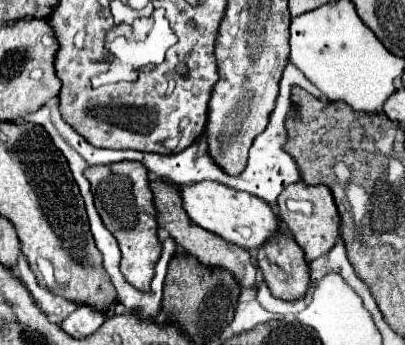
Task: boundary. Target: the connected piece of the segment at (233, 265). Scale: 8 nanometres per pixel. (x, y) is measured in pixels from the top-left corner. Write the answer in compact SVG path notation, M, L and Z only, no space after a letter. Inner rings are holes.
M151 181L151 191L153 191L153 203L155 203L155 209L157 209L159 227L163 227L189 255L197 257L203 265L223 267L223 269L231 271L241 287L253 287L255 285L257 267L253 265L251 255L245 249L241 249L233 243L227 243L219 235L191 223L191 219L187 219L187 213L183 211L183 199L179 199L179 189L175 185L171 185L167 181Z

